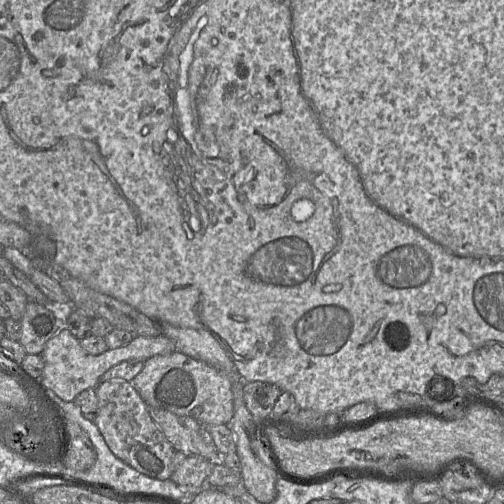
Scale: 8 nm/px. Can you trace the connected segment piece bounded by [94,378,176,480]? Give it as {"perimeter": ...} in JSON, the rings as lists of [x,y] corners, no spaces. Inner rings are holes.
{"perimeter":[[[111,379],[96,387],[98,414],[94,423],[107,446],[121,461],[139,473],[158,480],[168,480],[174,471],[175,449],[152,420],[148,406],[131,382]]]}

